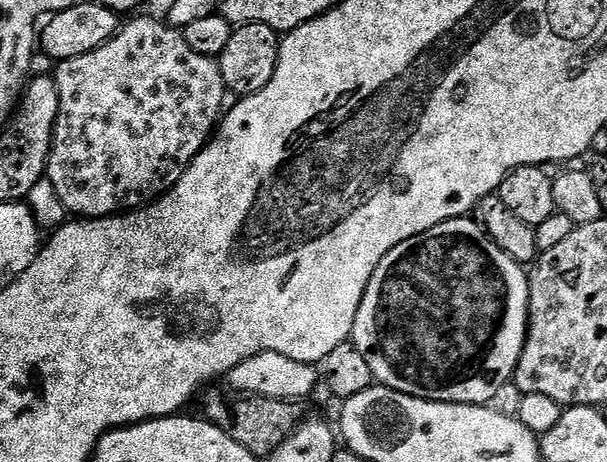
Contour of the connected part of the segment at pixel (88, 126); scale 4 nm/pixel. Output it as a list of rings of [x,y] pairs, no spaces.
[[[132,17],[127,20],[117,31],[116,35],[110,41],[106,41],[98,49],[94,49],[90,53],[82,53],[82,57],[70,57],[69,59],[59,60],[57,71],[54,71],[54,78],[58,85],[58,121],[54,125],[54,137],[52,138],[52,148],[50,149],[50,157],[48,158],[48,169],[46,177],[50,181],[50,185],[54,185],[54,190],[58,193],[58,197],[62,200],[62,205],[73,216],[82,219],[106,219],[109,215],[122,215],[129,211],[138,211],[141,207],[147,207],[148,204],[156,202],[156,200],[168,194],[168,190],[174,185],[178,185],[178,181],[182,177],[182,173],[186,173],[186,169],[194,161],[194,157],[198,157],[201,149],[208,144],[208,140],[212,138],[217,130],[218,124],[222,118],[222,112],[225,110],[226,102],[224,103],[224,95],[226,96],[226,88],[222,81],[222,69],[219,62],[210,57],[202,57],[202,53],[194,53],[194,49],[190,49],[190,44],[186,42],[183,30],[177,29],[167,22],[159,23],[156,19],[136,19],[140,17]]]

